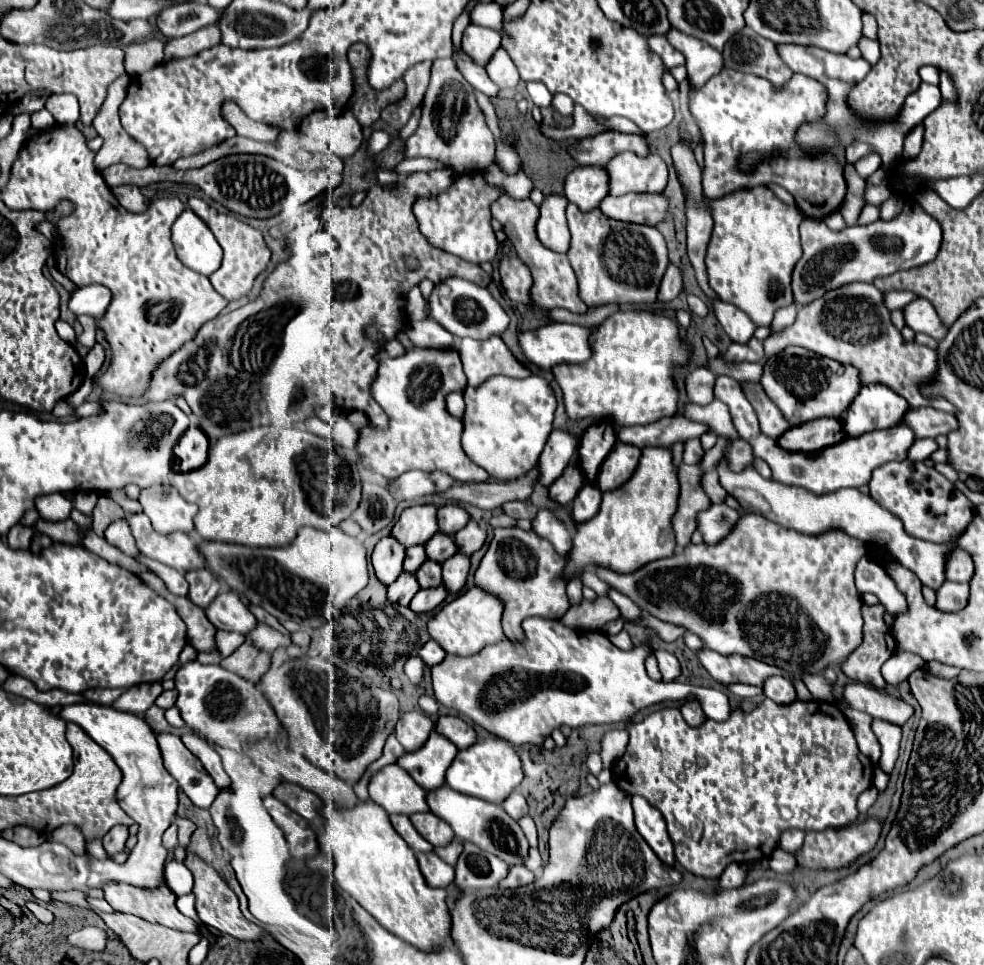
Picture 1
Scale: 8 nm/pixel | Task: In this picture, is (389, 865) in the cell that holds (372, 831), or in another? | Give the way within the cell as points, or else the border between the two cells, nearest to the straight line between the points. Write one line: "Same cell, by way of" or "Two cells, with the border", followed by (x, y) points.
Same cell, by way of (377, 848)

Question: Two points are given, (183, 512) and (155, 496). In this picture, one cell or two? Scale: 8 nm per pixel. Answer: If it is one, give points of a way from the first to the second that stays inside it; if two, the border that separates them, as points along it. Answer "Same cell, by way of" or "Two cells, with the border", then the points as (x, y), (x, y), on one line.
Same cell, by way of (186, 510)

